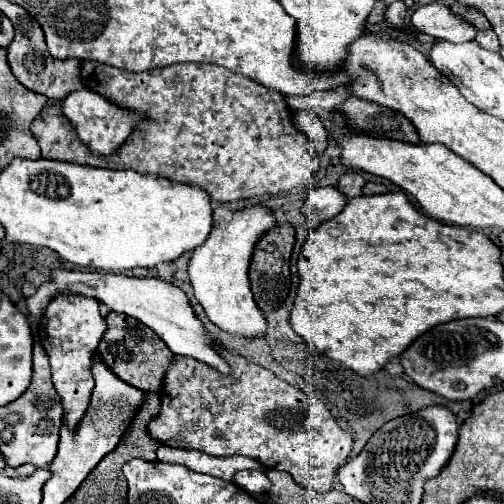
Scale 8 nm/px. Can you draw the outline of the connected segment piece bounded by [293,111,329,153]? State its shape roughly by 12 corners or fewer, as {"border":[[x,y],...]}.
{"border":[[297,111],[293,121],[323,153],[329,137],[313,111]]}

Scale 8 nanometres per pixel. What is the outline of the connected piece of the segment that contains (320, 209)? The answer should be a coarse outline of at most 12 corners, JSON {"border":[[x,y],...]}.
{"border":[[337,187],[310,189],[303,213],[319,223],[343,211]]}

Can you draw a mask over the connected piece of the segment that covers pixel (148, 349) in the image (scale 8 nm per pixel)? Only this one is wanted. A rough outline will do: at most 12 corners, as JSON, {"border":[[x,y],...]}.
{"border":[[109,313],[97,357],[159,391],[173,353],[133,317]]}

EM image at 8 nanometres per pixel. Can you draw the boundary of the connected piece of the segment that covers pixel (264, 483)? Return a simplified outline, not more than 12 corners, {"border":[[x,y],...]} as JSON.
{"border":[[259,469],[239,471],[235,483],[247,493],[267,493],[271,481]]}

